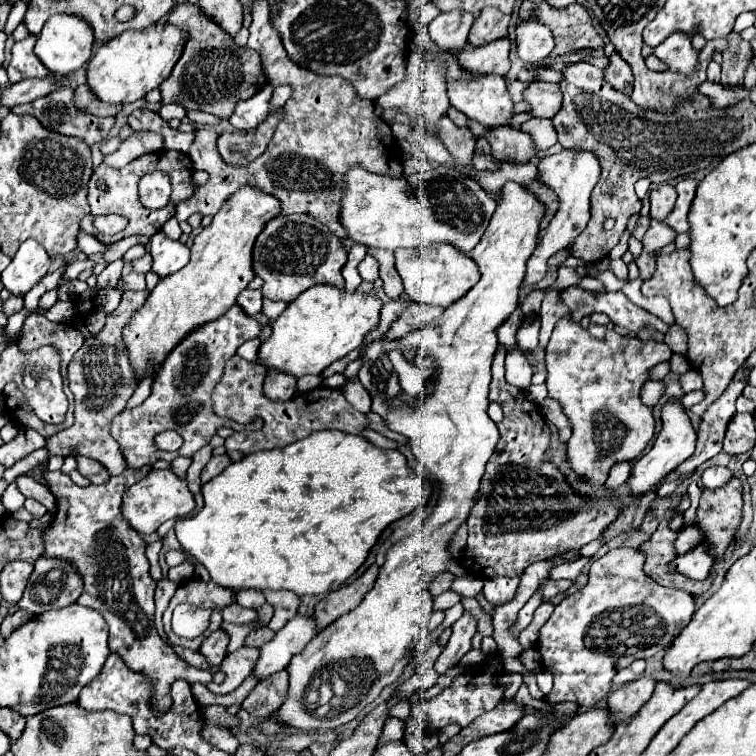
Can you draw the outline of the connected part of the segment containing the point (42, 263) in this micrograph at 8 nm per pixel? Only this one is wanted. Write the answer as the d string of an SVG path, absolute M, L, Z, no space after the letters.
M29 239L19 247L11 265L1 273L1 281L13 295L25 295L47 275L49 265L51 259L43 245Z

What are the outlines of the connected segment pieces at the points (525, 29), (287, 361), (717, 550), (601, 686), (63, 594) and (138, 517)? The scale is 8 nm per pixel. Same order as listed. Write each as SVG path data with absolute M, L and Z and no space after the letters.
M527 21L517 27L515 43L517 43L519 59L525 63L525 67L531 73L537 73L543 59L553 49L551 31L543 23L535 23L535 21Z
M315 285L299 299L291 301L285 311L271 323L271 337L261 343L257 363L293 377L321 375L333 361L343 359L361 345L365 333L379 325L381 301L367 293L347 293L331 285Z
M731 479L727 485L717 487L717 489L705 489L701 495L701 503L697 509L697 525L701 529L701 533L705 535L705 541L711 541L711 555L715 555L715 563L719 563L725 555L725 549L729 547L737 525L741 521L741 509L743 509L743 501L741 501L741 481L739 479Z
M621 547L621 549L609 551L607 555L603 555L591 565L589 583L577 589L575 593L567 595L555 607L549 621L541 627L535 647L541 653L543 667L551 671L555 677L555 685L551 693L545 695L547 703L573 701L583 707L595 707L613 689L611 679L619 669L631 665L637 659L647 659L657 651L665 649L691 621L695 611L693 595L679 589L657 585L651 577L645 575L643 563L645 563L645 555L637 549Z
M43 555L35 563L35 571L29 577L19 607L31 615L41 615L43 611L75 603L81 591L83 579L73 563Z
M171 469L151 471L147 477L143 477L139 483L135 483L123 493L123 505L121 505L121 513L125 521L141 535L151 535L167 519L183 517L193 509L195 509L195 499L187 491L187 483L181 481Z

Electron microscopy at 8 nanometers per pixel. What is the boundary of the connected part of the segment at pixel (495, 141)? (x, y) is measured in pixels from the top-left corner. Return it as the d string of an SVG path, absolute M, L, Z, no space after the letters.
M513 127L491 129L487 135L487 141L489 141L493 157L497 161L511 159L517 163L527 163L535 155L531 137L519 129L513 129Z

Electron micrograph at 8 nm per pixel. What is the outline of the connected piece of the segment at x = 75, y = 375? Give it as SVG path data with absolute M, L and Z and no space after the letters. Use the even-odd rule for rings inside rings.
M125 291L121 297L119 309L115 309L113 313L107 315L107 323L103 327L103 331L91 339L85 339L83 347L75 353L75 359L71 359L71 363L67 367L67 381L75 395L75 423L73 423L73 427L47 439L45 449L49 451L49 455L59 455L59 457L85 455L85 457L97 459L109 471L109 475L123 473L125 461L123 461L117 441L113 439L113 435L109 431L109 425L111 425L113 417L125 409L129 397L133 395L133 391L137 387L137 381L135 381L133 369L129 365L125 343L121 339L121 329L131 319L133 311L145 303L145 299L147 299L145 291ZM91 345L113 347L113 349L91 349Z

